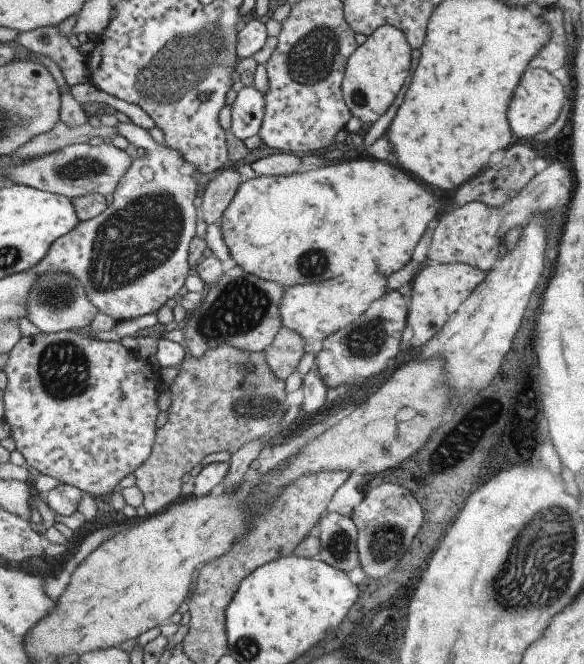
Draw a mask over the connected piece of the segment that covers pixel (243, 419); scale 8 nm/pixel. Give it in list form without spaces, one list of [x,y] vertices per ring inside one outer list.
[[[219,344],[211,346],[201,358],[187,354],[179,368],[179,376],[175,378],[173,386],[169,386],[167,392],[171,392],[171,408],[169,420],[163,428],[159,428],[157,442],[153,448],[153,456],[139,466],[137,474],[137,488],[145,494],[145,510],[147,518],[153,514],[165,512],[169,506],[179,504],[177,500],[181,498],[181,478],[191,472],[197,464],[201,464],[209,454],[213,452],[239,452],[247,444],[253,442],[263,442],[263,440],[275,440],[275,434],[283,430],[285,416],[287,416],[287,382],[281,380],[273,368],[269,366],[267,360],[267,350],[265,352],[247,352],[239,350],[231,344]]]

